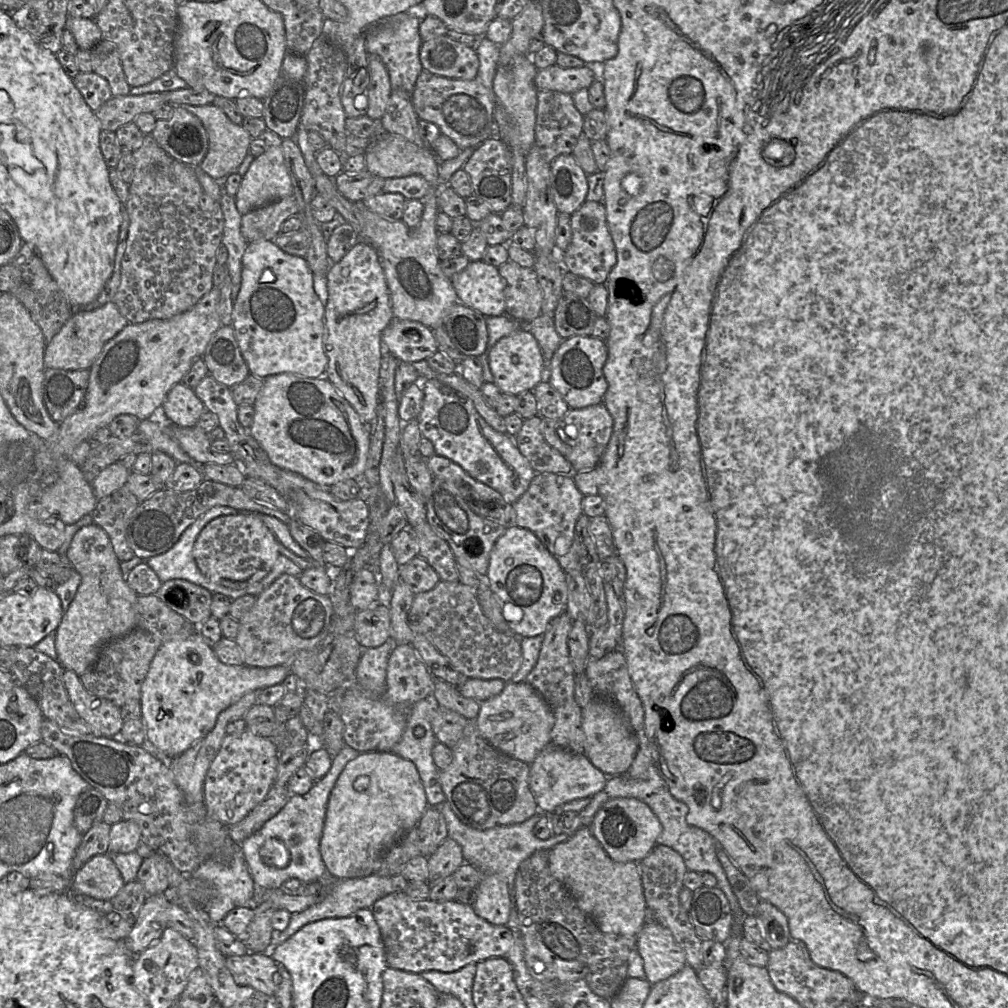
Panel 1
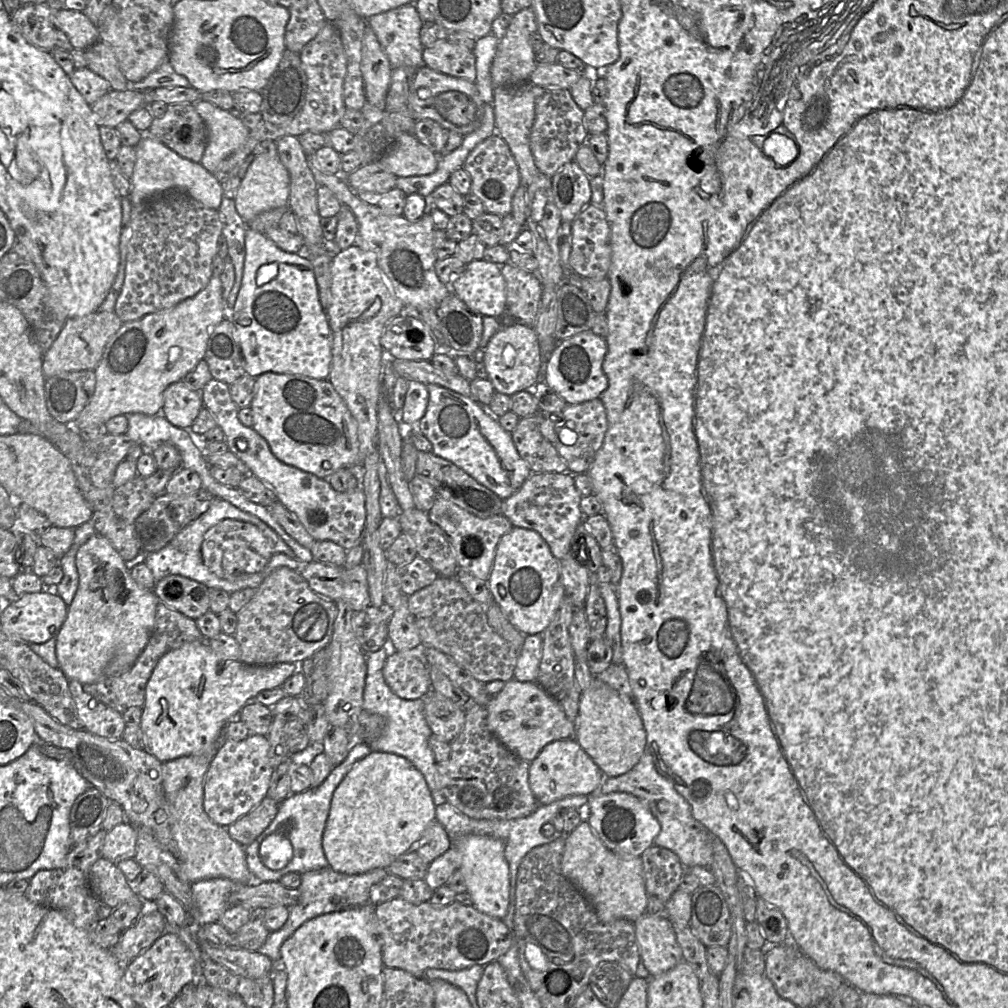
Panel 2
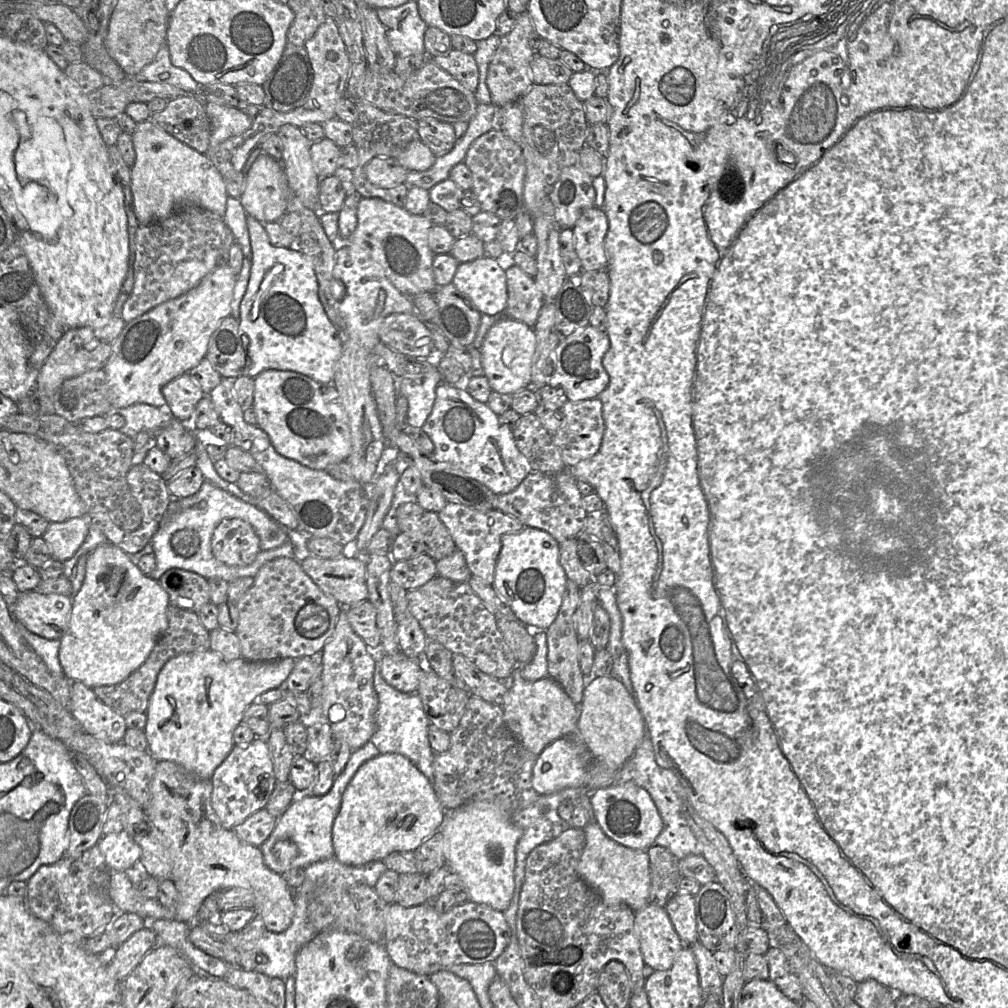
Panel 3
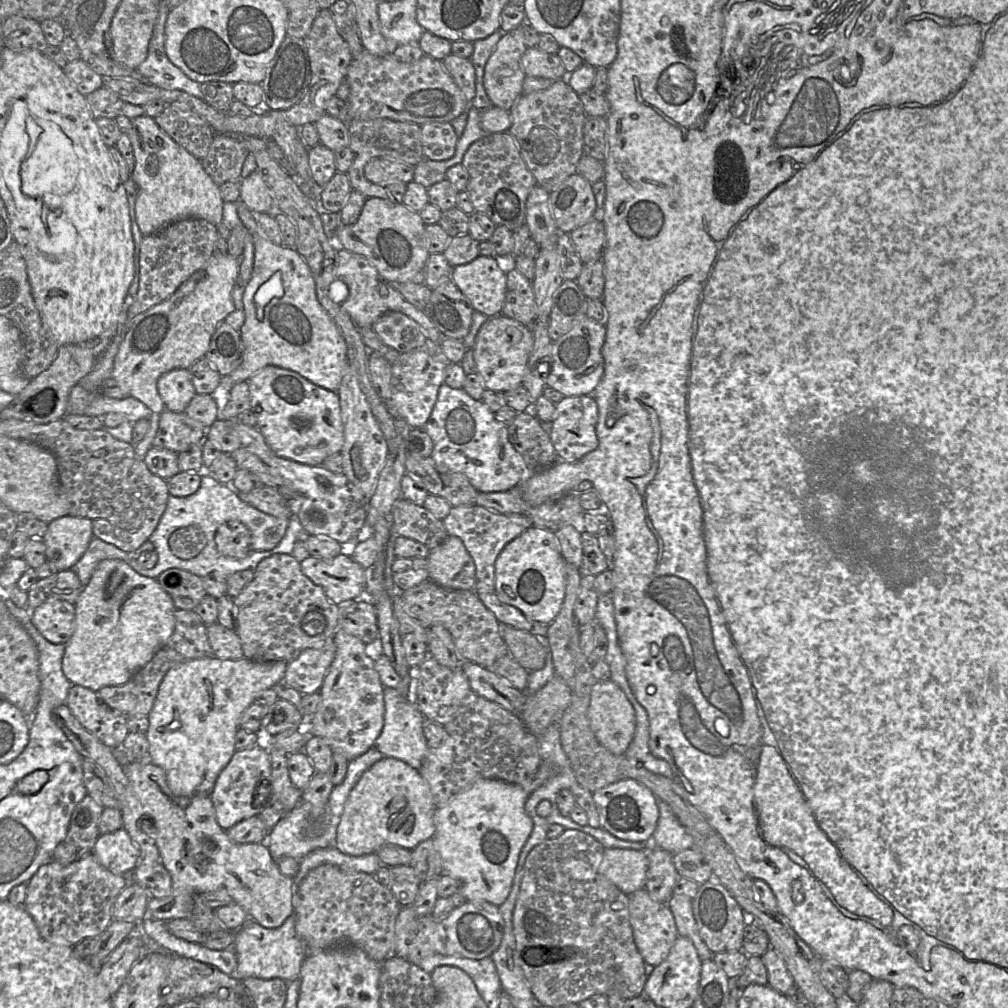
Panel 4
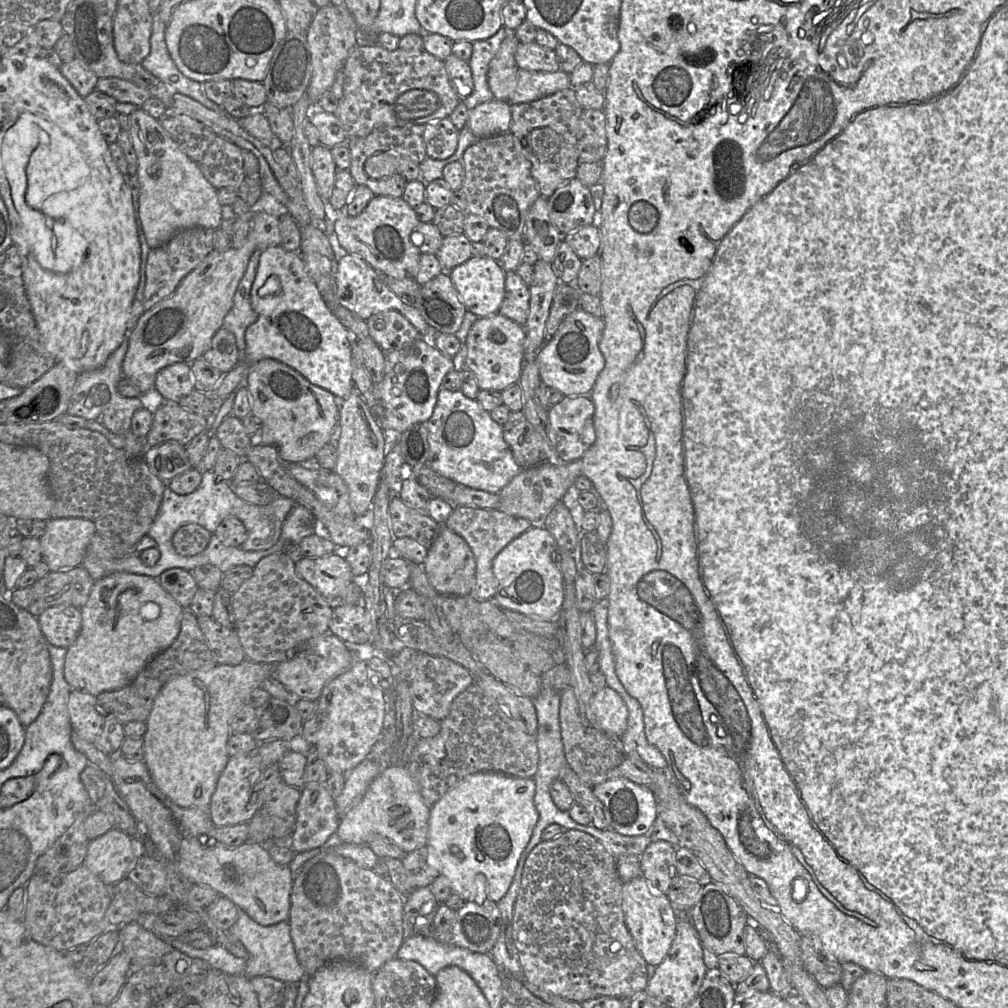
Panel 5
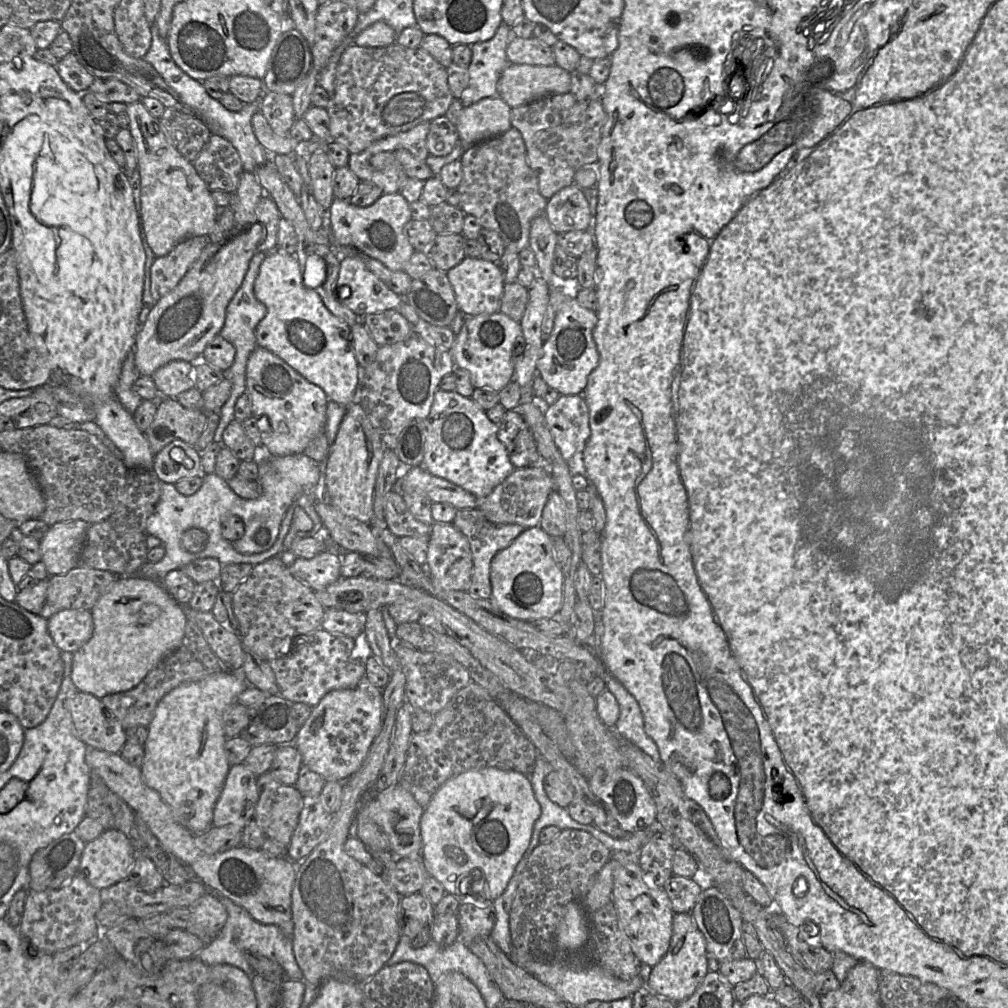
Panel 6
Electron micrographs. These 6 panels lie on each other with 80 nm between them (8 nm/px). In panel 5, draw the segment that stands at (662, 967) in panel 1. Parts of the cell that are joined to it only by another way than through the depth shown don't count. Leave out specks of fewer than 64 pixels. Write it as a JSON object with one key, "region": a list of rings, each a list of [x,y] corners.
{"region":[[[643,876],[623,883],[622,898],[625,923],[637,949],[647,964],[658,966],[666,957],[675,938],[678,912],[667,895],[657,894],[650,889]]]}

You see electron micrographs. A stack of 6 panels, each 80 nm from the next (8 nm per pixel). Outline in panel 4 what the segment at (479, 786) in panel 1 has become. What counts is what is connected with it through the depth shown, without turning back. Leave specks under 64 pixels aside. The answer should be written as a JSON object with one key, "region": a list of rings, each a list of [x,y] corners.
{"region":[[[471,693],[461,712],[444,726],[447,737],[438,748],[429,748],[420,775],[428,783],[437,807],[446,805],[482,778],[522,785],[537,772],[542,759],[538,739],[513,714],[496,702]]]}

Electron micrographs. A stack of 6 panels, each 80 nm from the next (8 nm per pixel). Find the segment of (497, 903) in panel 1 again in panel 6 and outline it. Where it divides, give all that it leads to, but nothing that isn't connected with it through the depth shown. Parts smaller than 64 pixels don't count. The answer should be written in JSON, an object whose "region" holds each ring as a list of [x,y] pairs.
{"region":[[[484,767],[463,772],[447,780],[433,795],[428,806],[424,809],[420,820],[420,831],[422,839],[421,855],[425,868],[431,877],[436,878],[443,885],[448,894],[458,897],[461,903],[473,903],[475,905],[477,904],[477,901],[475,901],[475,893],[473,892],[472,882],[476,873],[483,872],[485,876],[485,886],[483,890],[484,895],[487,899],[494,901],[500,897],[507,888],[517,864],[530,844],[535,822],[540,815],[541,806],[535,798],[529,775],[497,767]]]}

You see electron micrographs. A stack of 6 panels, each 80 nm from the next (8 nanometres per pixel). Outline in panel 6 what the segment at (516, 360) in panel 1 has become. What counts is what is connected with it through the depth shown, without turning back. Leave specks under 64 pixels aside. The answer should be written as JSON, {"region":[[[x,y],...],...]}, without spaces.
{"region":[[[500,311],[469,316],[450,349],[455,368],[465,369],[470,373],[474,388],[499,392],[514,381],[513,347],[519,336],[522,336],[520,323]]]}

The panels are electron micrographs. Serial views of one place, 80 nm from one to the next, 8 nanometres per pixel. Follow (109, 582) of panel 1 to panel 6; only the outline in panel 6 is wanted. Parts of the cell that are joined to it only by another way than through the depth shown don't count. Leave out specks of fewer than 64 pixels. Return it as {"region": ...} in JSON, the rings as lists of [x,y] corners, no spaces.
{"region":[[[141,576],[119,577],[110,586],[110,589],[99,598],[94,607],[91,609],[91,614],[94,623],[93,635],[84,646],[74,652],[71,679],[79,691],[92,694],[99,699],[102,699],[104,696],[109,694],[125,692],[136,687],[163,658],[165,658],[180,646],[185,634],[185,627],[187,622],[184,607],[171,597],[171,595],[161,585],[160,581]]]}

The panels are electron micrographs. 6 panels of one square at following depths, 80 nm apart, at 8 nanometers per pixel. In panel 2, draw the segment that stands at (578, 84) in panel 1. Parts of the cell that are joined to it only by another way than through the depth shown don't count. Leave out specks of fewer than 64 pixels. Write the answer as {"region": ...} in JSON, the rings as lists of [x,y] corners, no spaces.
{"region":[[[559,62],[537,64],[530,76],[529,83],[539,87],[560,87],[570,89],[582,76],[582,73],[564,67]]]}

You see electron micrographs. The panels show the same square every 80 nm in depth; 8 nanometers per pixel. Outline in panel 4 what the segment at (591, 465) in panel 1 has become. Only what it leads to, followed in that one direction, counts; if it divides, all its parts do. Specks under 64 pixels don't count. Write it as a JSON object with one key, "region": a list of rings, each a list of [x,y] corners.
{"region":[[[592,395],[565,397],[556,404],[553,420],[548,426],[549,436],[560,461],[574,463],[598,447],[596,425],[598,406]]]}

